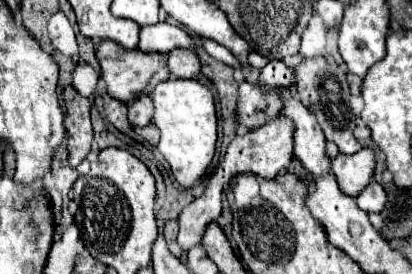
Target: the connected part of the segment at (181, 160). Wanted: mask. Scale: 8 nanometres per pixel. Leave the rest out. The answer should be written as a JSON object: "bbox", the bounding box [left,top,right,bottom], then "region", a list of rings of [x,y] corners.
{"bbox":[151,79,217,187],"region":[[[167,79],[157,83],[151,93],[155,113],[153,123],[161,131],[161,141],[157,149],[169,161],[171,171],[179,185],[193,187],[207,171],[215,155],[217,143],[217,117],[215,101],[211,91],[193,79]]]}

